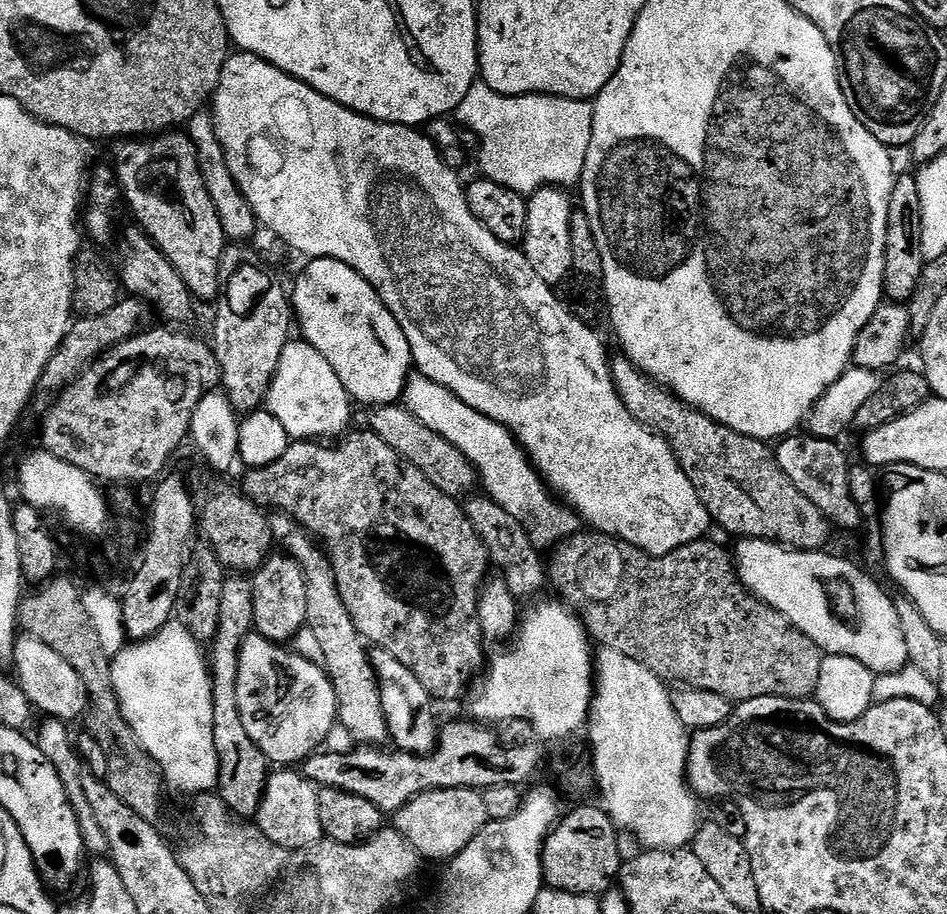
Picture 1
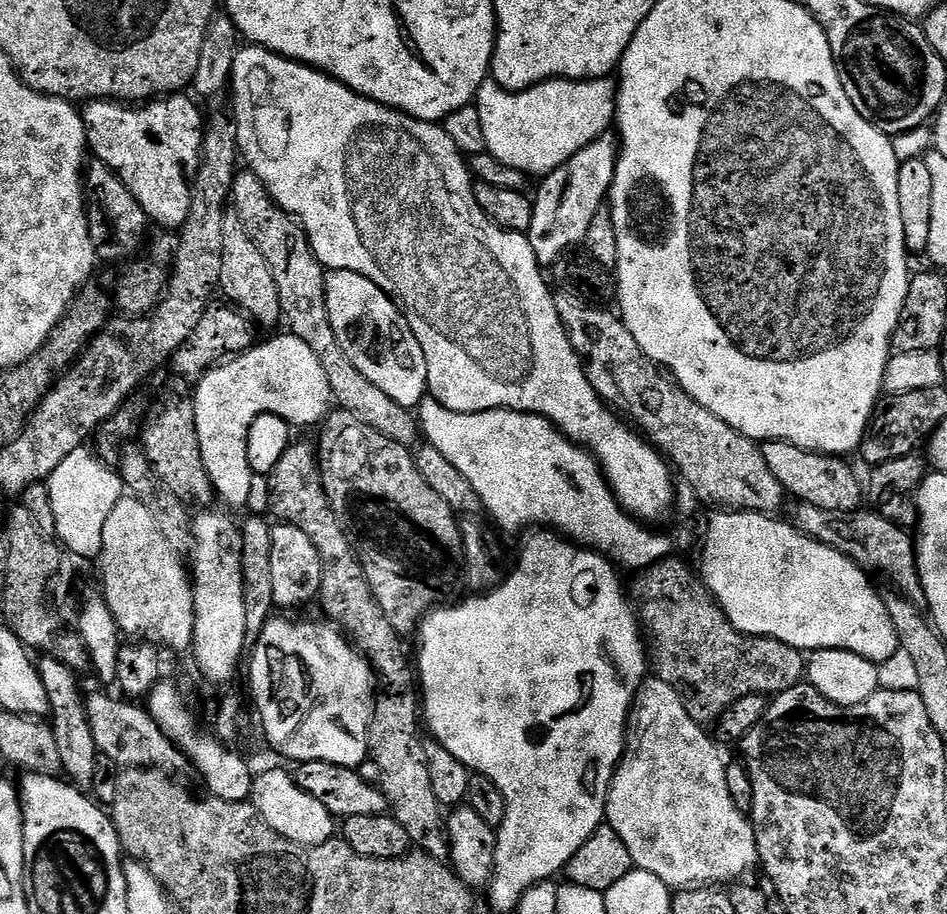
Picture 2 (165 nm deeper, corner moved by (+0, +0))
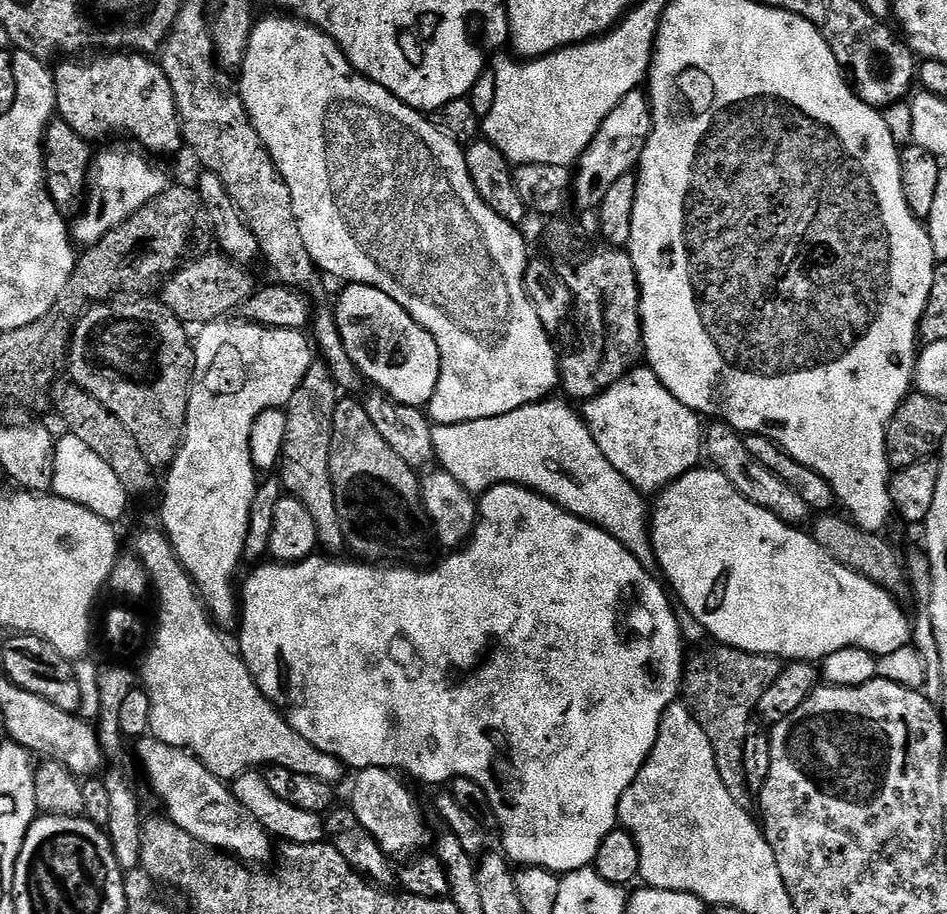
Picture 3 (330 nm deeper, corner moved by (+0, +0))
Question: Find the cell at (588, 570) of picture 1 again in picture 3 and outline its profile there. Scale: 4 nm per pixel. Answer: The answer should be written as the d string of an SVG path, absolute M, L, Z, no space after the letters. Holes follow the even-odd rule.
M727 646L711 647L697 651L697 656L687 657L682 677L682 703L692 711L698 726L706 730L706 738L710 738L722 786L730 790L730 798L734 798L734 802L744 806L750 799L746 773L742 771L746 734L753 727L752 716L754 720L762 702L762 694L766 694L766 690L770 690L780 676L782 660L778 656L763 656Z

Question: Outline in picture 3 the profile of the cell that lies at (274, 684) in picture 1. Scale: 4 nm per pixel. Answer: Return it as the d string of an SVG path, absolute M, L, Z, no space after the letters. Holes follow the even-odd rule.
M495 484L494 487L483 493L478 500L478 519L471 540L459 550L445 556L448 557L437 568L432 568L429 572L420 572L424 570L416 566L377 566L372 562L351 564L348 560L340 561L340 558L329 558L324 554L313 554L306 560L299 560L297 564L261 563L259 566L253 567L256 569L249 574L244 588L242 584L242 611L238 616L239 655L243 656L244 665L250 670L250 674L256 680L256 685L262 690L264 697L283 712L288 725L294 730L298 730L298 734L302 734L302 738L306 738L306 742L310 742L310 746L318 746L318 750L338 758L352 770L363 770L365 768L401 770L400 768L408 768L409 774L424 784L445 783L444 785L447 785L458 776L470 778L474 782L478 782L478 786L482 786L482 790L486 790L486 798L496 815L498 833L500 832L501 838L504 839L503 855L507 856L513 865L545 868L557 874L576 872L579 868L587 868L595 861L598 846L602 846L606 834L610 834L612 829L617 827L620 799L622 794L626 794L626 790L634 782L634 778L638 778L638 770L642 770L642 766L648 760L650 750L656 745L662 714L666 714L669 706L677 703L682 692L686 644L681 640L679 634L676 608L673 601L670 599L665 585L659 579L656 581L652 577L653 573L649 569L643 568L638 562L638 558L634 558L634 554L630 554L630 550L626 550L626 546L622 546L622 542L618 542L613 536L606 534L606 530L602 530L585 520L579 520L577 516L572 516L565 508L560 508L547 496L542 496L530 488L521 488L518 484Z

